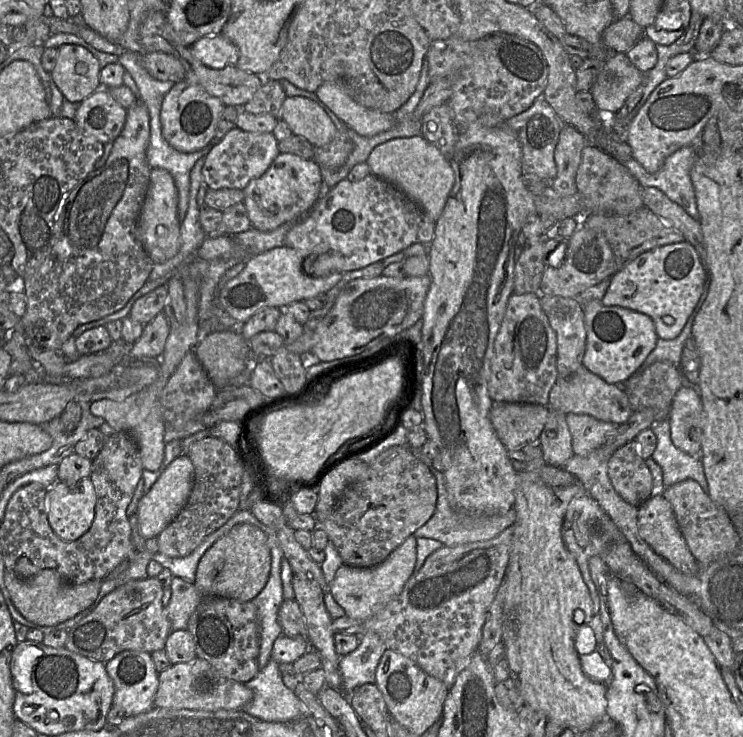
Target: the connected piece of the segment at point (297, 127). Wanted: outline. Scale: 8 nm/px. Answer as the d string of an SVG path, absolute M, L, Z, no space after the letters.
M287 96L282 104L281 118L293 134L304 137L313 147L327 145L336 136L336 127L326 111L308 98Z

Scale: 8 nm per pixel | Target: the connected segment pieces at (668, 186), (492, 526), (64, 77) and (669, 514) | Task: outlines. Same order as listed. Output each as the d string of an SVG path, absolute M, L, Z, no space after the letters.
M685 146L678 149L665 160L662 168L656 173L646 171L635 158L623 164L625 164L631 174L643 187L655 187L661 190L669 199L680 205L692 218L699 220L695 191L690 177L690 171L699 149L696 149L694 146Z
M433 463L431 464L432 467L429 469L436 478L438 491L436 510L432 517L422 527L416 530L414 533L416 538L429 538L440 541L445 546L456 546L469 542L492 539L505 529L514 525L516 521L516 511L513 507L506 513L466 512L455 510L449 503L443 474L435 468Z
M63 44L58 48L57 62L50 73L51 79L70 102L81 103L100 85L98 59L86 48Z
M663 493L651 496L642 505L638 506L638 529L642 539L653 551L680 572L695 575L699 571L700 565L692 555L678 526L672 506Z

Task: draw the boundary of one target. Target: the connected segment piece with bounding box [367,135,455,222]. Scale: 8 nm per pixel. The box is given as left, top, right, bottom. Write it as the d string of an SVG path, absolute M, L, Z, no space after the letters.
M422 135L396 138L375 147L367 164L373 175L395 186L436 222L441 216L455 182L454 171L439 149Z

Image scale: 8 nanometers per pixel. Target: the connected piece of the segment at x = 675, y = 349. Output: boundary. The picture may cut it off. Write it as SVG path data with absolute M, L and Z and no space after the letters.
M699 304L696 305L694 311L692 312L691 316L690 316L689 319L687 320L687 323L686 323L685 327L683 328L683 330L680 332L680 334L679 334L678 336L676 336L676 337L673 338L673 339L662 339L662 338L658 338L654 350L647 356L647 358L645 359L644 363L641 365L641 367L640 367L639 370L644 370L644 369L646 369L647 367L649 367L650 365L652 365L652 364L654 364L654 363L656 363L656 362L668 362L668 363L674 365L675 367L678 367L678 369L679 369L679 364L680 364L680 360L681 360L681 354L682 354L682 350L683 350L683 346L684 346L684 344L685 344L685 341L686 341L688 338L693 338L693 336L692 336L692 326L693 326L694 319L695 319L696 315L697 315L697 313L695 313L695 310L696 310L696 308L698 307L698 305L699 305Z

